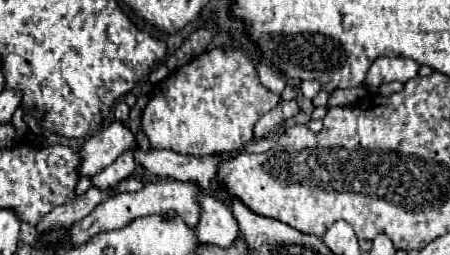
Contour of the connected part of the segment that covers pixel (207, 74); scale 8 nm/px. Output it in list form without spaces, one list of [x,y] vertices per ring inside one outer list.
[[[213,48],[189,64],[181,66],[177,72],[171,72],[163,82],[153,88],[153,96],[149,98],[141,128],[151,142],[151,148],[165,148],[179,154],[193,154],[193,156],[207,156],[207,154],[223,154],[223,152],[237,152],[249,140],[253,140],[253,126],[255,122],[275,108],[281,102],[277,92],[267,90],[261,86],[255,64],[237,48]]]

